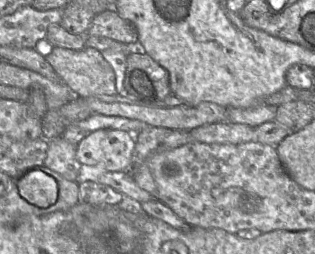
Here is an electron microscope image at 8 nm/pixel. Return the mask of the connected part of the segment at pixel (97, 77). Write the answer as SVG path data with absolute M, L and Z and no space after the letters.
M39 41L37 51L44 55L46 61L52 66L61 81L68 86L73 95L87 98L117 94L114 71L101 52L92 47L70 50L61 47L45 48L46 46L46 41Z

